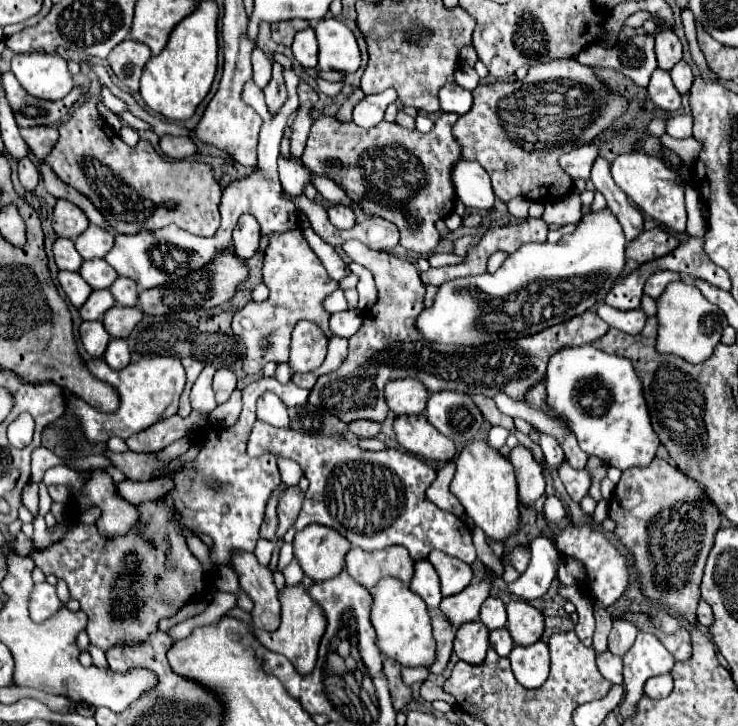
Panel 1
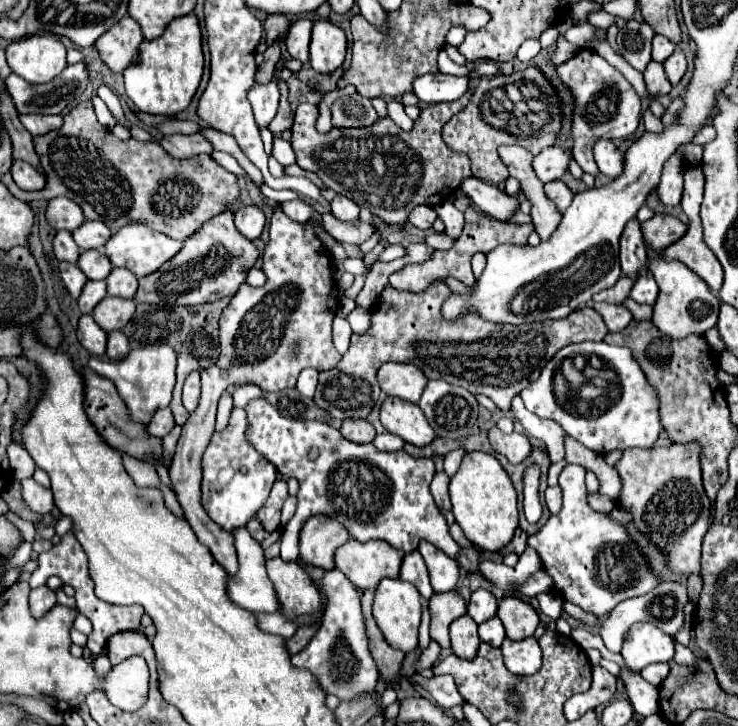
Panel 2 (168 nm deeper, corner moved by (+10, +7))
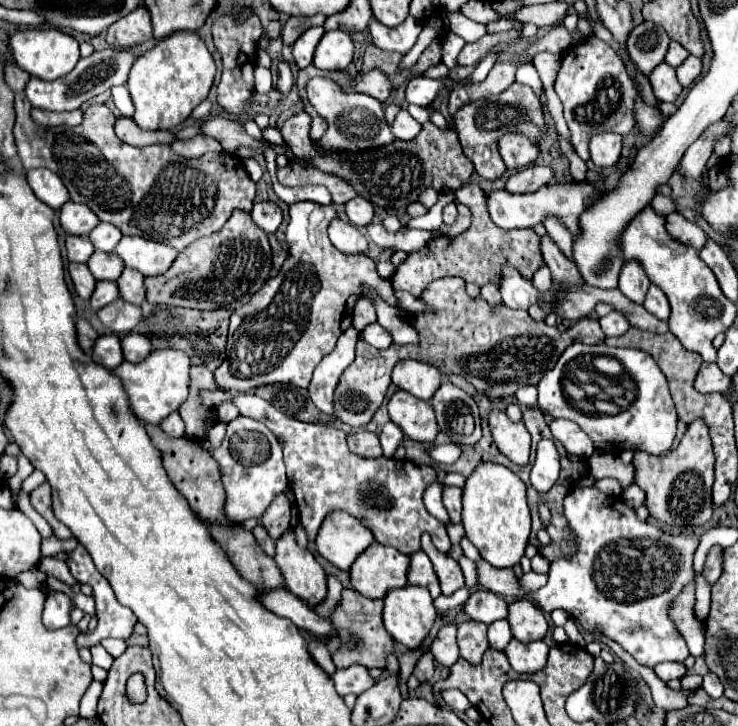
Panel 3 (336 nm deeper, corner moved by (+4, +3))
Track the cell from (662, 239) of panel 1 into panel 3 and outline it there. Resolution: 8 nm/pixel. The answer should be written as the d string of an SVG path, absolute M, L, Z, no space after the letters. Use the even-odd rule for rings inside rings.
M671 213L671 215L667 215L665 219L667 219L667 225L665 225L665 227L667 227L667 233L669 233L673 239L677 239L679 243L689 245L689 247L693 247L693 249L701 249L701 247L705 245L707 235L705 235L705 231L703 231L699 225L687 221L687 219L685 219L683 215L679 215L679 213Z

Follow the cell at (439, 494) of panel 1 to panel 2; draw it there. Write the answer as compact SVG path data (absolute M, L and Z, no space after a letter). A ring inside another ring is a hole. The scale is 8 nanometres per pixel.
M435 473L433 481L431 481L431 493L433 493L433 499L437 503L439 509L451 509L451 501L449 501L449 477L447 473Z

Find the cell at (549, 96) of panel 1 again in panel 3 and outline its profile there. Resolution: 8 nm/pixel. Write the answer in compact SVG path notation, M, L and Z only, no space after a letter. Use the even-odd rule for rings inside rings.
M513 83L511 87L507 87L507 91L499 93L499 95L491 95L491 97L483 97L479 101L473 101L465 107L459 109L459 113L455 115L455 129L463 147L463 153L475 163L475 171L487 179L487 181L495 181L499 177L503 177L505 173L505 163L501 163L501 155L499 155L499 139L501 135L509 133L521 133L525 135L531 143L543 143L547 137L547 119L543 113L543 105L541 99L535 95L535 91L527 85L521 83Z

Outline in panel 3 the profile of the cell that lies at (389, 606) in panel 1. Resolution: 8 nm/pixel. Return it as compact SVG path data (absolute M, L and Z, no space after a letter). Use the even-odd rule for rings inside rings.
M413 585L389 589L383 603L383 625L389 635L407 649L417 649L437 617L429 591Z

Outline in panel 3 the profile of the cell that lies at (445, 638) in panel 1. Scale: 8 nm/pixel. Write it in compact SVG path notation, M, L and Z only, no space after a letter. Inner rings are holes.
M427 651L427 653L423 653L421 659L417 661L413 675L415 675L419 681L429 681L429 679L433 677L433 673L435 673L435 659L433 659L433 653Z

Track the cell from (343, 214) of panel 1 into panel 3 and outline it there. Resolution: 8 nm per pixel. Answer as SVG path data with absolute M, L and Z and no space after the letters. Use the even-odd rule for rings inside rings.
M355 197L345 203L345 213L353 225L363 227L369 225L373 219L373 205L363 197Z

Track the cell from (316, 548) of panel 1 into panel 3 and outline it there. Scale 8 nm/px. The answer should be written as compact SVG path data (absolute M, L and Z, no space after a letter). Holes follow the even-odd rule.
M333 511L323 519L315 539L317 553L335 567L349 571L353 561L373 543L373 535L351 515Z

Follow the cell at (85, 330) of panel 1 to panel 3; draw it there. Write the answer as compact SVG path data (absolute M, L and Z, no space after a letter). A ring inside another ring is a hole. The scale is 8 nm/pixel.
M103 335L95 341L93 345L93 353L91 353L93 361L111 369L117 367L123 361L123 353L121 353L121 341L117 335Z

